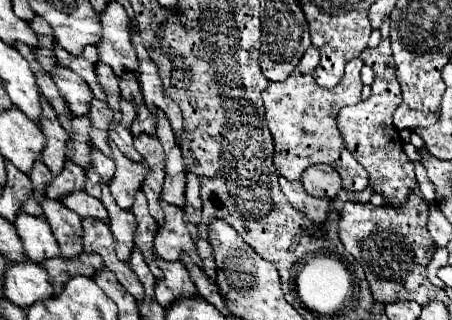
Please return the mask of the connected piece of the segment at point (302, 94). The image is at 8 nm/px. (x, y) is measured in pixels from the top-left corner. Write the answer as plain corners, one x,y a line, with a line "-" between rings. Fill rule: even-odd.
314,46
306,50
300,64
284,82
270,82
268,88
262,92
264,108
266,108
266,122
268,128
280,146
280,152
274,154
274,164
278,172
288,180
298,180
300,174
312,164
328,164
342,176
342,186
348,192
360,192
368,188
368,174
356,162
354,154
344,146
344,138
336,126
336,114
340,108
360,102
362,80
360,80
360,58
352,58
346,64
346,72
336,88
322,88
312,78
312,72
320,60
320,54

